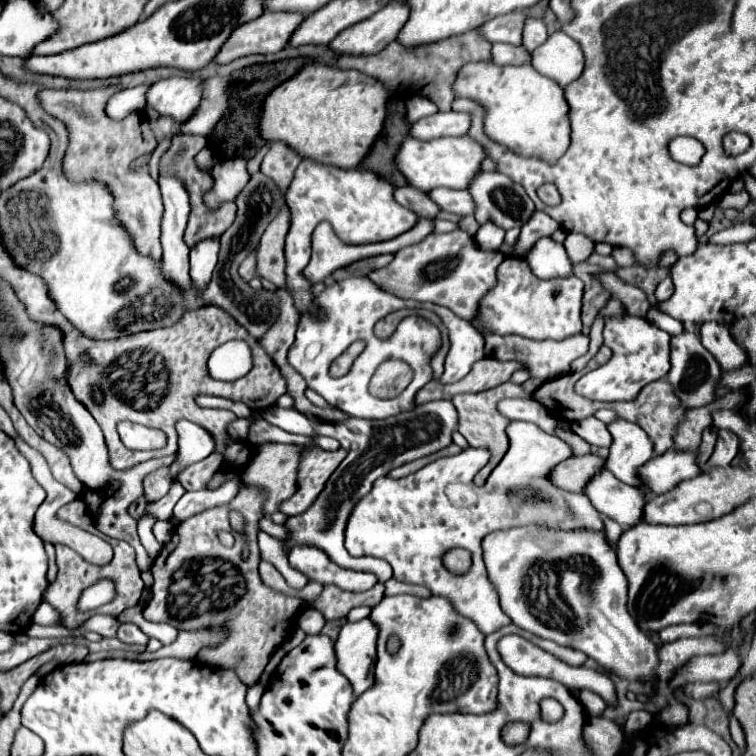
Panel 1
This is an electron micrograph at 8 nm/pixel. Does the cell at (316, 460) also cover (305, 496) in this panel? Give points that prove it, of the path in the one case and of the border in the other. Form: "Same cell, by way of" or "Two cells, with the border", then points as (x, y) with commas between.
Same cell, by way of (305, 470), (302, 481)

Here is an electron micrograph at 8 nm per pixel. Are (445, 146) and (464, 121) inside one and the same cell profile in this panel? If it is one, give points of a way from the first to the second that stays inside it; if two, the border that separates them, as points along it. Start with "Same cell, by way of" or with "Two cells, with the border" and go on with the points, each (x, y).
Two cells, with the border (410, 136), (416, 137), (418, 140), (430, 141), (434, 138), (439, 137), (460, 137), (461, 135), (468, 134)

